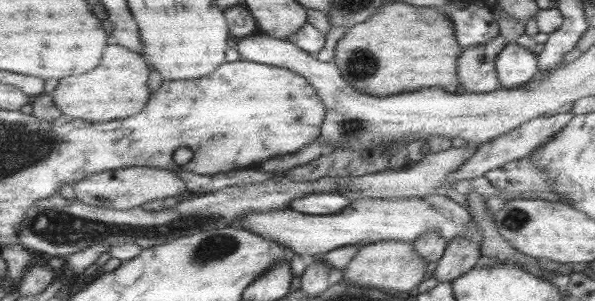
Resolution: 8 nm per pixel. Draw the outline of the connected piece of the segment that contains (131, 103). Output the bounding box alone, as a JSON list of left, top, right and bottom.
[50,46,151,122]

